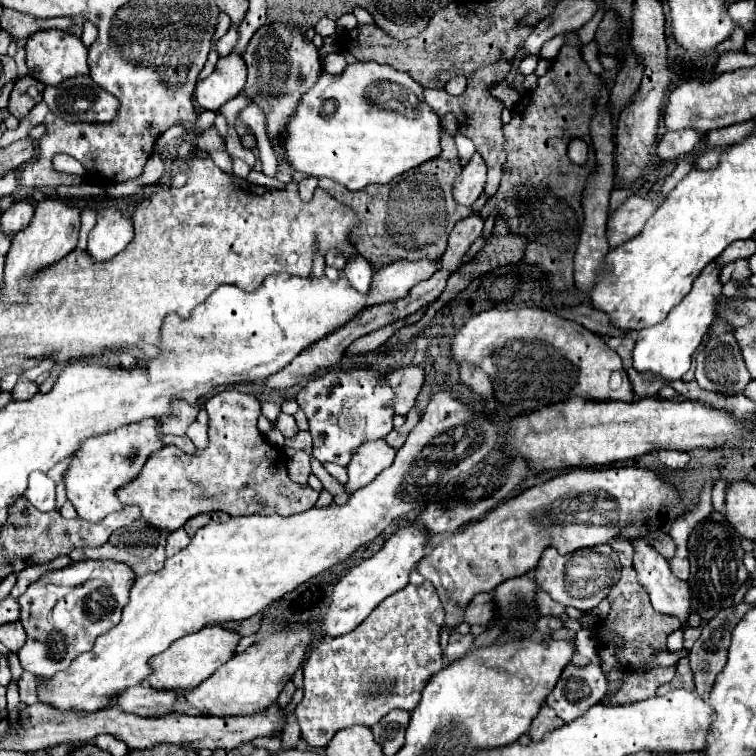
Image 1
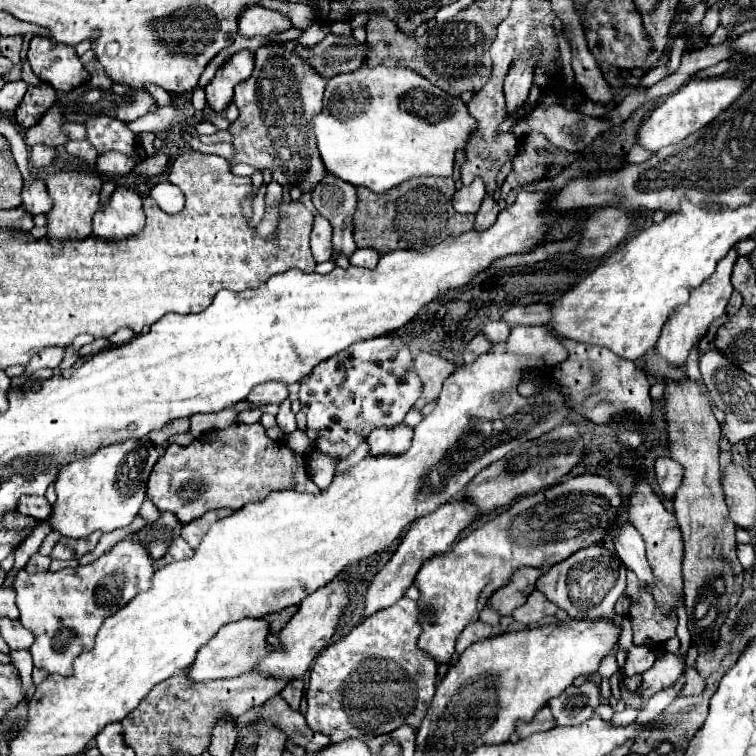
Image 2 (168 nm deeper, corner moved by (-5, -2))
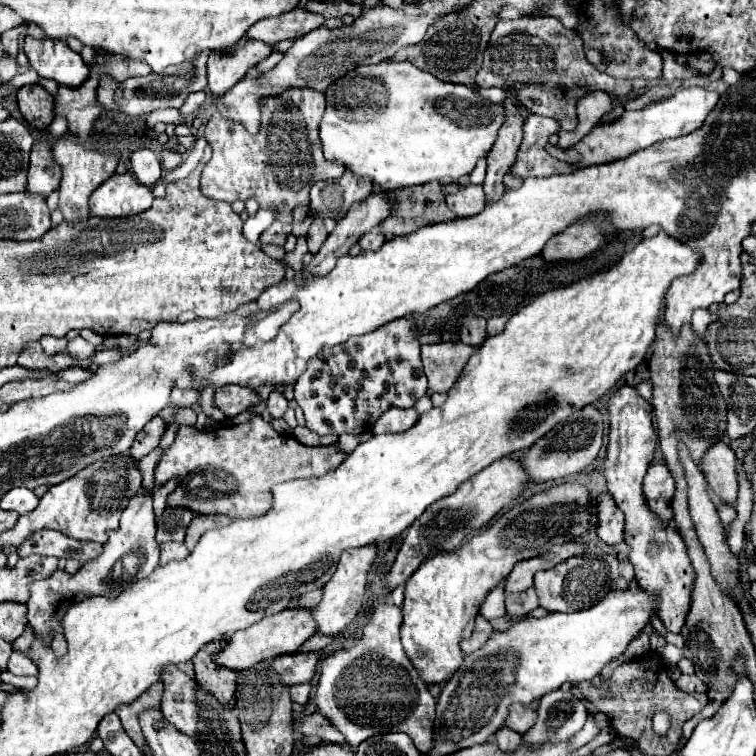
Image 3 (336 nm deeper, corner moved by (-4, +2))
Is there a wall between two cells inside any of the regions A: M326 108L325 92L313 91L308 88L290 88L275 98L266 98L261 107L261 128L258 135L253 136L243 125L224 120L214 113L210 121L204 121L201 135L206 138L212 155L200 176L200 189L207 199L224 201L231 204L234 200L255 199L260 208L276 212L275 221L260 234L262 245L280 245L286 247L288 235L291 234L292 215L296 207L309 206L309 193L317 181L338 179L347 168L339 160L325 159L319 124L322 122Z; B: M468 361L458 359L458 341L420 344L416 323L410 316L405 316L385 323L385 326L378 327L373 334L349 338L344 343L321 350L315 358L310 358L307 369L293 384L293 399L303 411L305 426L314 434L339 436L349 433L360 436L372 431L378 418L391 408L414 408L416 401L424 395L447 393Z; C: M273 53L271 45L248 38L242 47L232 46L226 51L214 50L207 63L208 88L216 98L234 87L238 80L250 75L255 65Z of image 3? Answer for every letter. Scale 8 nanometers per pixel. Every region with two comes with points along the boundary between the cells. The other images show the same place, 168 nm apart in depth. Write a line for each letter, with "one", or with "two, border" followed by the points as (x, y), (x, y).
A: one
B: two, border (421, 344), (420, 359), (422, 370), (426, 377), (427, 394)
C: one

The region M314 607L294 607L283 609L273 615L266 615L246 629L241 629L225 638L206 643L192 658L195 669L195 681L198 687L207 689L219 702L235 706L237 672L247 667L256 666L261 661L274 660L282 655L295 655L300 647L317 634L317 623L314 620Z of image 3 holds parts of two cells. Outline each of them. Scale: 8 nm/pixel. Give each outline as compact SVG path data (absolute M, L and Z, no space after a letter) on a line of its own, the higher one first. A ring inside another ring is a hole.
M298 606L262 617L250 627L226 636L227 644L224 645L222 651L215 652L213 661L218 663L218 666L228 667L238 672L247 667L256 666L261 661L271 662L275 657L299 653L300 647L312 635L317 634L318 626L313 616L314 609L314 607Z
M226 637L215 639L198 650L198 654L192 658L196 672L194 679L198 687L210 691L219 702L235 706L237 672L218 666L218 663L213 661L215 652L222 651L227 642Z

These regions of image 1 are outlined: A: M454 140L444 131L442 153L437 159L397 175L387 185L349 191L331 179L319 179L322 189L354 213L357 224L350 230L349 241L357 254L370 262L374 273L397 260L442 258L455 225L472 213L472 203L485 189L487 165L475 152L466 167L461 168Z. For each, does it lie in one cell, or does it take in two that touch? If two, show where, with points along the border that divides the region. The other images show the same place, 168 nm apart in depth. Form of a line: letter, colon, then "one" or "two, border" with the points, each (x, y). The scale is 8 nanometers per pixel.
A: two, border (461, 168), (453, 180), (451, 193), (457, 202), (469, 207)

